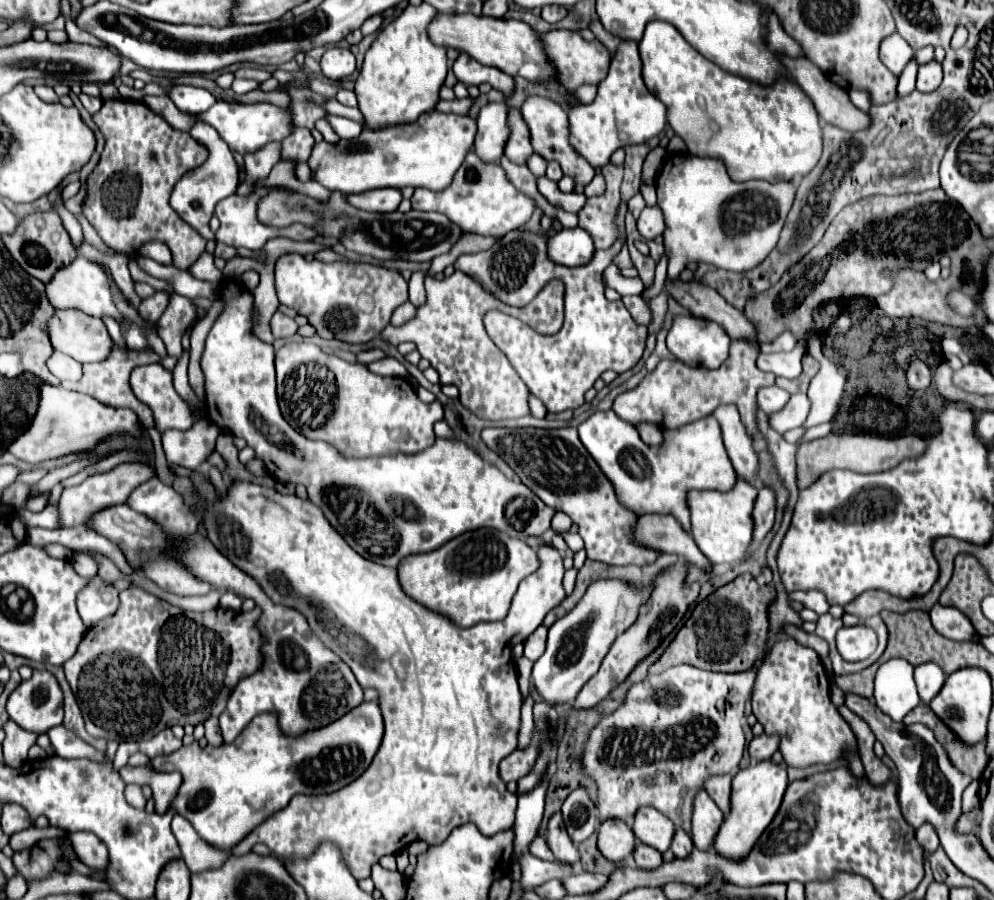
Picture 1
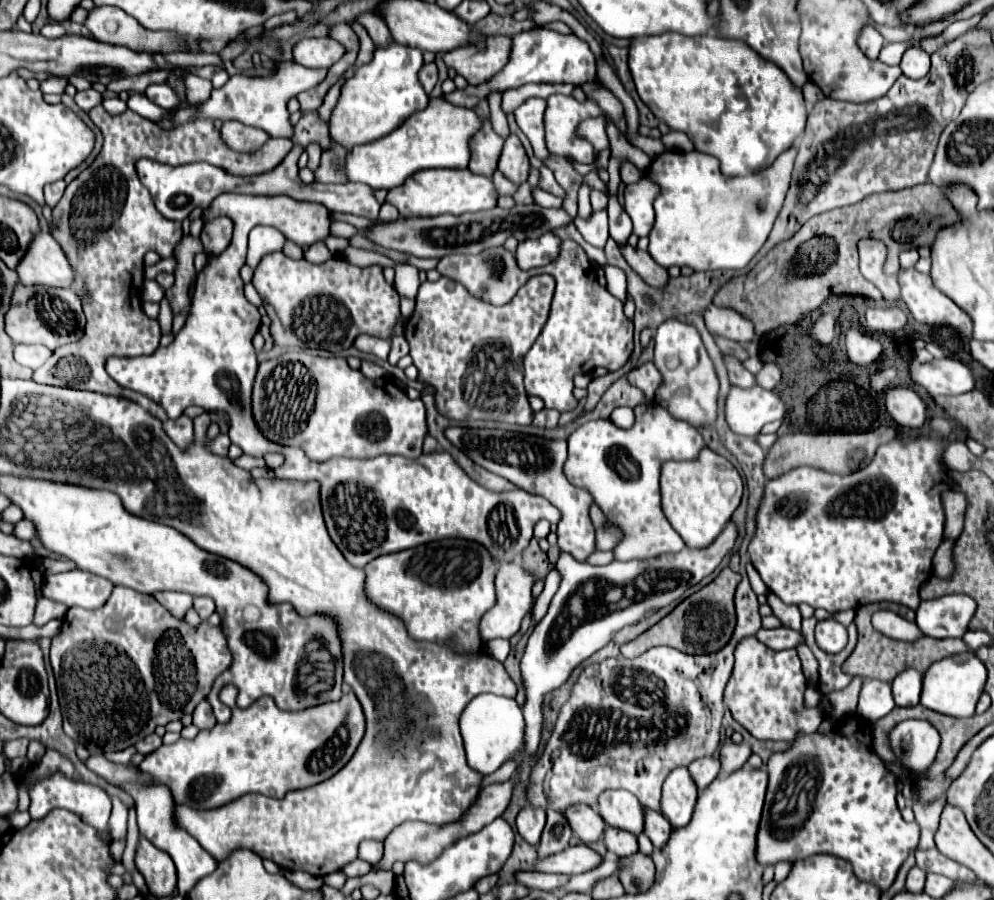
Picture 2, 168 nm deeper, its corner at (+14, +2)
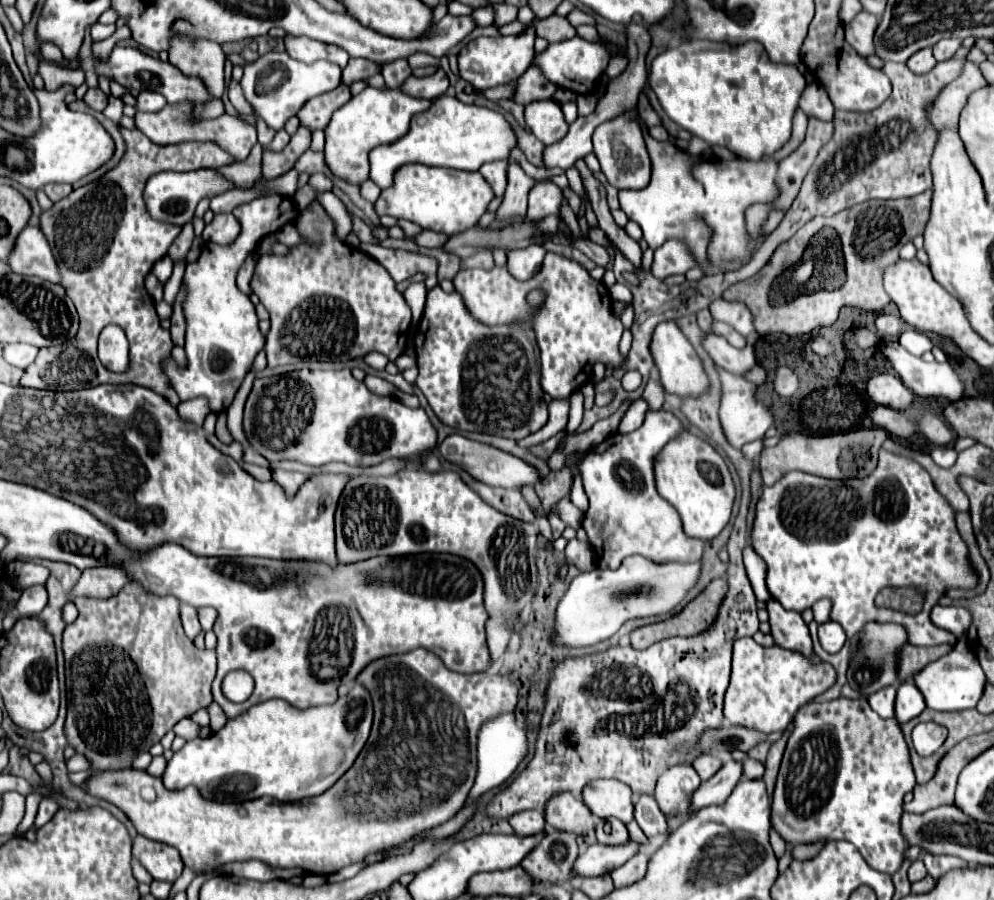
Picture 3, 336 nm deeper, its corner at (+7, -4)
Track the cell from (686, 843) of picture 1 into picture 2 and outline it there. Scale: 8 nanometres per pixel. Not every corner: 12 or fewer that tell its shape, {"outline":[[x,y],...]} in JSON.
{"outline":[[644,807],[644,835],[656,849],[670,839],[672,825],[660,811]]}

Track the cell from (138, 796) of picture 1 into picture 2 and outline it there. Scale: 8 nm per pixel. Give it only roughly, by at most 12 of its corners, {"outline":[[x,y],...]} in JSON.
{"outline":[[112,799],[112,839],[126,837],[128,809],[120,799]]}

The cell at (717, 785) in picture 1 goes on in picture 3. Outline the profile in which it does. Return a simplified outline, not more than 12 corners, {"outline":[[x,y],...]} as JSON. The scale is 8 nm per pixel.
{"outline":[[707,755],[693,761],[693,769],[701,781],[709,781],[723,763]]}

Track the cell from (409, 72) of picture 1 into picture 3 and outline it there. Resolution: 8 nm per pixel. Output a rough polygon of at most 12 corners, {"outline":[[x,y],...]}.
{"outline":[[363,89],[325,127],[325,161],[349,183],[431,101]]}

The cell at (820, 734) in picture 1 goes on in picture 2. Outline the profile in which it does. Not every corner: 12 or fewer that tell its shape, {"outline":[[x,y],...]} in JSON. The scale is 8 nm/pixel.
{"outline":[[756,637],[734,651],[724,691],[756,739],[794,741],[806,677],[794,649]]}

